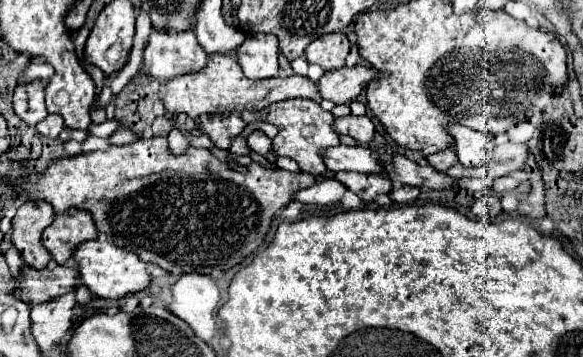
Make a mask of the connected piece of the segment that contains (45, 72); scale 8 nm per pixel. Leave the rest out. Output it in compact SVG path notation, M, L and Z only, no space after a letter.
M32 61L30 67L24 71L22 81L30 81L30 79L42 79L48 81L55 73L50 63L40 63L40 61Z

